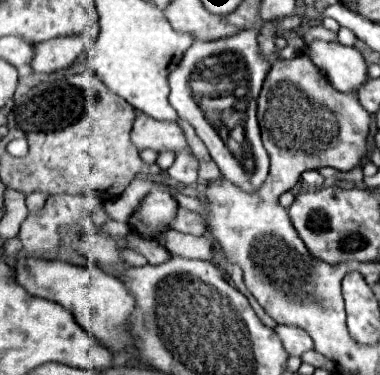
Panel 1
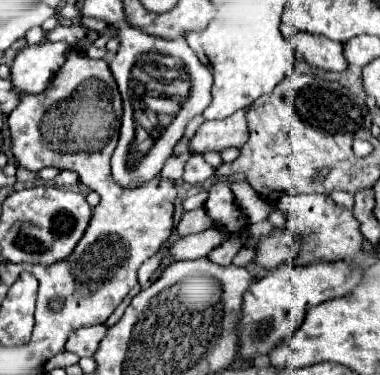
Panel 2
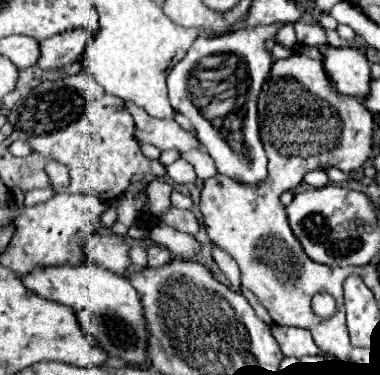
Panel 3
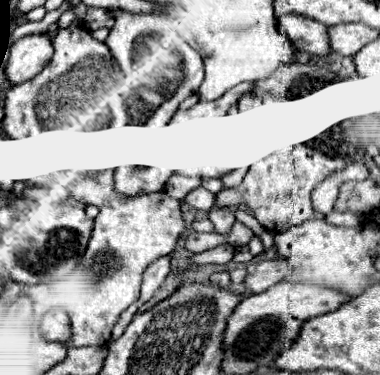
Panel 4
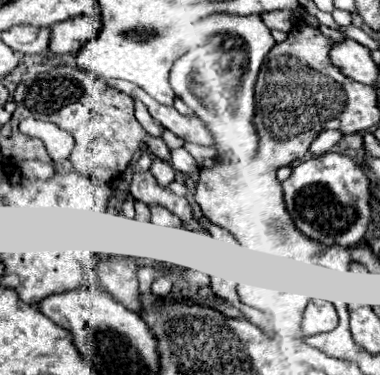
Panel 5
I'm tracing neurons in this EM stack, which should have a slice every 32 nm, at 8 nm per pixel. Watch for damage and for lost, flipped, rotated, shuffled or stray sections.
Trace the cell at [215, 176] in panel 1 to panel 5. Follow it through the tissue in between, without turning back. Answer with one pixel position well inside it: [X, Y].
[204, 157]

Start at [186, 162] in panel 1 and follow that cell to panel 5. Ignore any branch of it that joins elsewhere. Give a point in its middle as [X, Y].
[183, 161]

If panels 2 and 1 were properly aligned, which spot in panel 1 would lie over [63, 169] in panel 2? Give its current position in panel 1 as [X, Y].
[316, 169]

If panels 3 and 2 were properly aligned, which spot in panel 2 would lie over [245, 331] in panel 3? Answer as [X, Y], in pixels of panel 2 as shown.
[134, 331]

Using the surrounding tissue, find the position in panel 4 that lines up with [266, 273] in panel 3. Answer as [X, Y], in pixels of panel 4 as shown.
[112, 288]

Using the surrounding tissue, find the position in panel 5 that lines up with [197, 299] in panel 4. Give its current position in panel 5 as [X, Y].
[181, 309]

